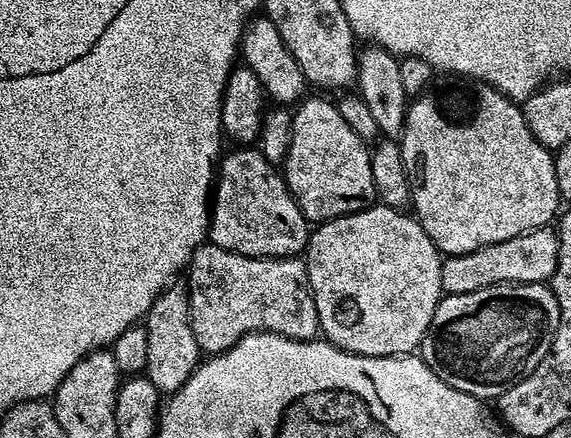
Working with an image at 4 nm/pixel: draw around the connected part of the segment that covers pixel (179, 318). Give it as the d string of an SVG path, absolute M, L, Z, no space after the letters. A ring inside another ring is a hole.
M176 281L156 297L145 316L145 326L149 337L149 361L145 378L153 381L160 393L180 391L201 362L197 337L193 337L191 292L186 282Z

